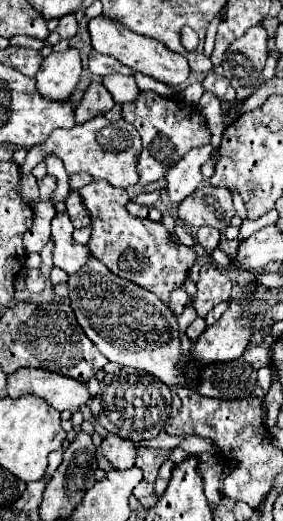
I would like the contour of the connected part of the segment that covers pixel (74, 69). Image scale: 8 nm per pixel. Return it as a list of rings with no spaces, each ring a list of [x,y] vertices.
[[[69,47],[67,51],[51,53],[43,59],[41,69],[37,71],[37,89],[45,97],[51,99],[69,99],[75,85],[79,83],[81,75],[81,53],[75,47]]]

